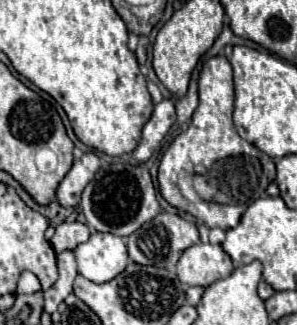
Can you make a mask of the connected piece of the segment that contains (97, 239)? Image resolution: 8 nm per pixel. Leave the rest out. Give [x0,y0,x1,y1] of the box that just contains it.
[74,233,128,283]

